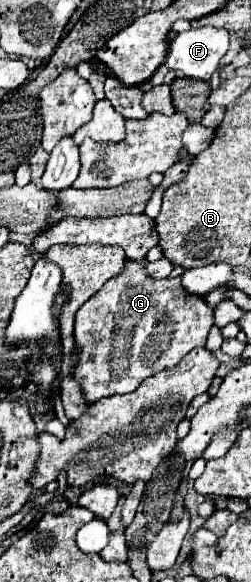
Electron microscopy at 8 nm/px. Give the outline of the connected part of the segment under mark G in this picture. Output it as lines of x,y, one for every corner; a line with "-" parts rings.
126,259
122,273
104,283
104,287
76,311
74,339
80,345
80,361
74,379
82,385
88,403
96,403
98,399
110,397
114,393
130,393
138,389
138,385
150,375
166,367
174,367
192,349
206,345
208,331
214,325
214,307
202,301
204,297
188,293
180,285
180,275
166,279
156,279
148,275
146,263
146,259

